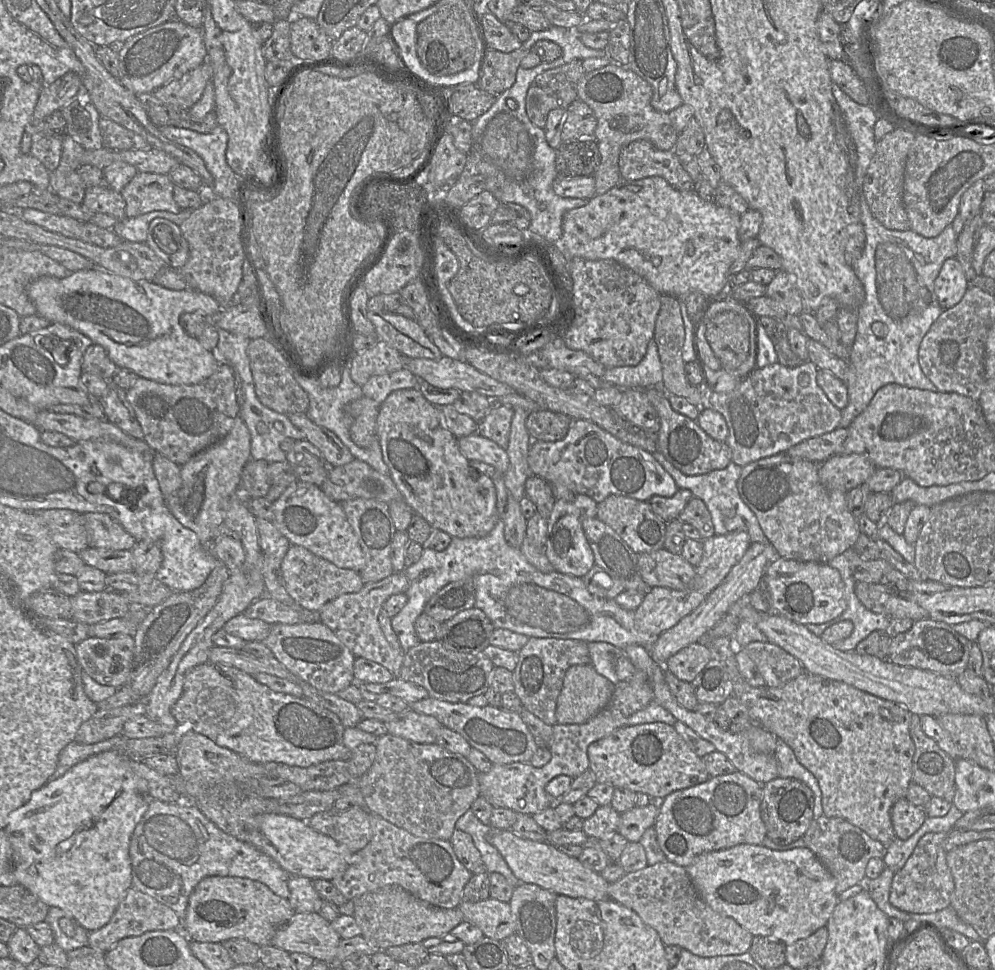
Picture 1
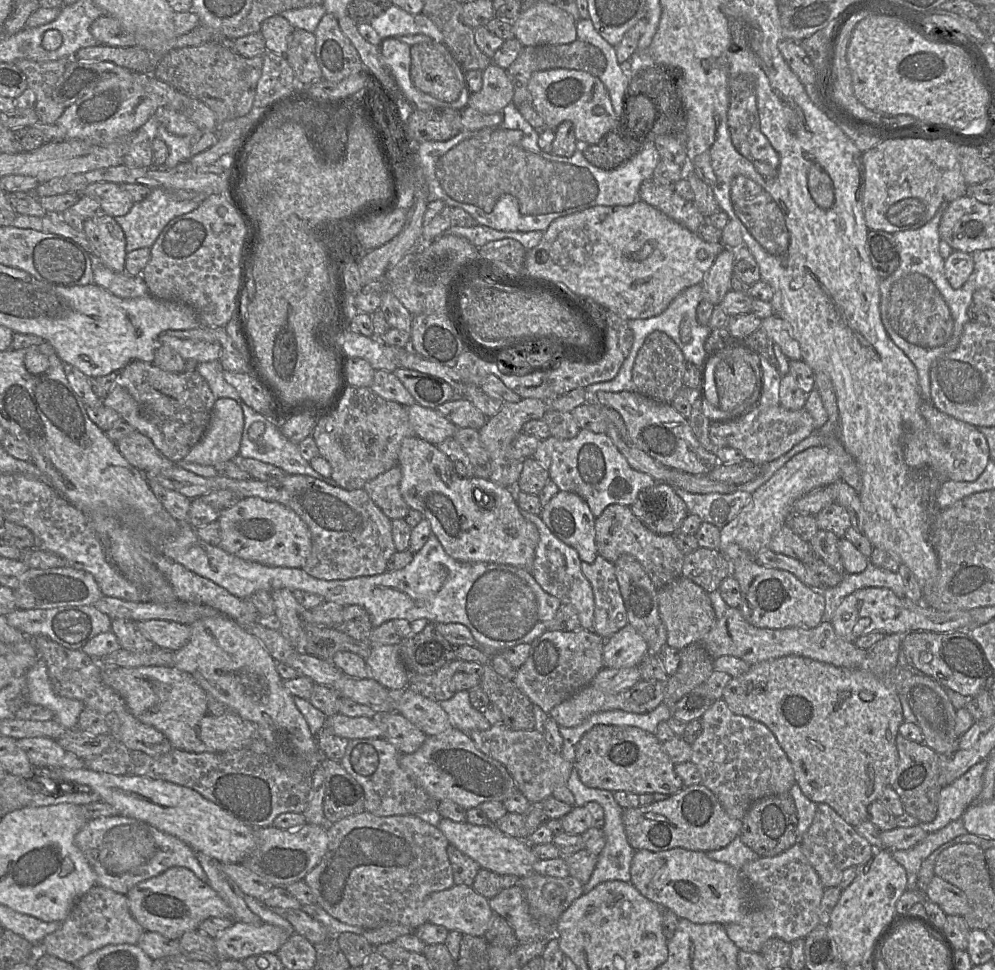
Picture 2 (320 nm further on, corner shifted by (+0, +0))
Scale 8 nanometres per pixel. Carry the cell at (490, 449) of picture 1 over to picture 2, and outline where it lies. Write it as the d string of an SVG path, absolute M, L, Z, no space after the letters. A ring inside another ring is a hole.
M418 403L407 407L407 411L415 435L433 445L453 438L459 428L435 409L426 408Z

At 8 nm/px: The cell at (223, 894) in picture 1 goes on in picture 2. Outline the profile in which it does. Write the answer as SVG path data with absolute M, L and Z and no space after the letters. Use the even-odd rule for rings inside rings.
M184 867L169 868L160 875L137 884L126 896L132 916L145 931L157 932L171 940L179 940L184 933L198 930L199 925L208 918L233 918L231 908L210 885Z

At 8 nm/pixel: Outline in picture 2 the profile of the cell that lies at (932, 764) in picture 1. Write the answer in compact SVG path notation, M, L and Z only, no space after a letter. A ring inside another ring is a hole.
M898 734L896 737L898 764L892 776L890 786L900 796L905 812L914 816L919 822L931 822L938 813L938 798L943 787L939 784L942 755L925 743L909 740Z

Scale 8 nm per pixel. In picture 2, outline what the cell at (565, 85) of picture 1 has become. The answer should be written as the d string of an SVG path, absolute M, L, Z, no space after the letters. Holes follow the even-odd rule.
M576 39L570 44L524 47L515 61L506 69L514 89L512 102L525 120L537 131L545 130L546 127L544 120L534 108L532 97L528 90L529 80L534 72L559 68L582 70L600 77L606 68L606 58L598 47Z

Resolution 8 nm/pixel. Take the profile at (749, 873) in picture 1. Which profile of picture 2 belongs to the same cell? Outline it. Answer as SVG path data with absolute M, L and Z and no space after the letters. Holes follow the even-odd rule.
M676 847L661 852L636 850L630 866L630 883L647 899L662 909L673 911L679 919L695 924L739 924L751 908L752 893L741 872L730 865L710 859L706 852Z

